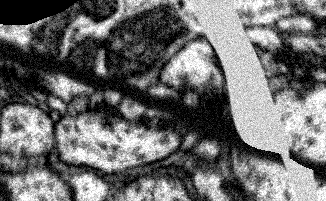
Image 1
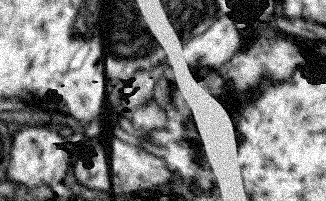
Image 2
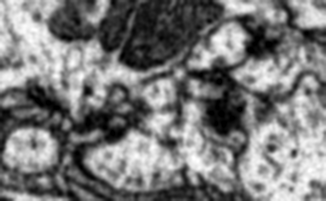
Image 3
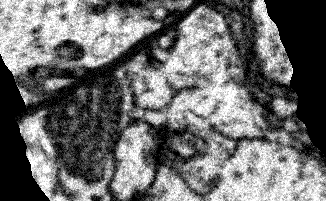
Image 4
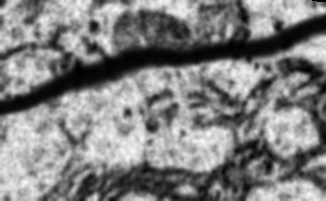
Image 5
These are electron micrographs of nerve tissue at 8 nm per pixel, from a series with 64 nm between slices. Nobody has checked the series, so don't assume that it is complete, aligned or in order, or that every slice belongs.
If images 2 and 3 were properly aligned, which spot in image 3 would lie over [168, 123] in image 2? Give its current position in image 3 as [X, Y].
[188, 111]

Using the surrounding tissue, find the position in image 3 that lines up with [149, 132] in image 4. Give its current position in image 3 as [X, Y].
[200, 77]

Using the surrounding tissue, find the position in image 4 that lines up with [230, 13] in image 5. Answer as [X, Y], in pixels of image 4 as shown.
[37, 86]

